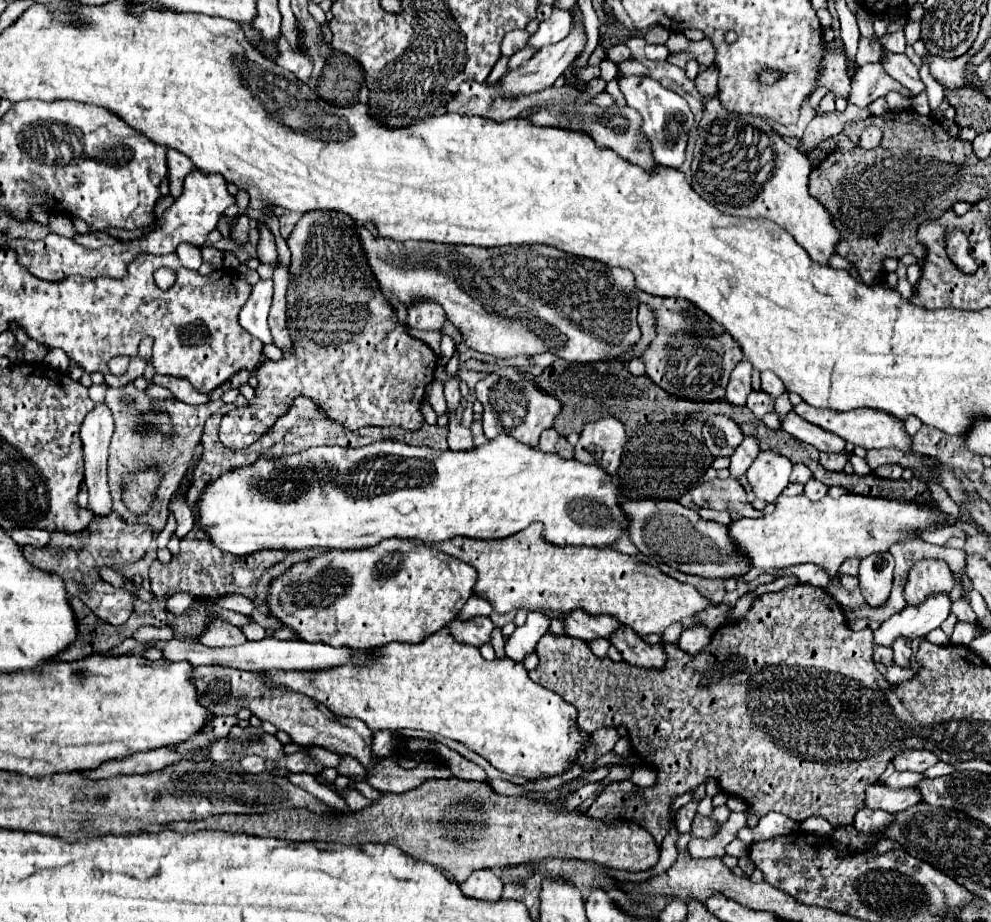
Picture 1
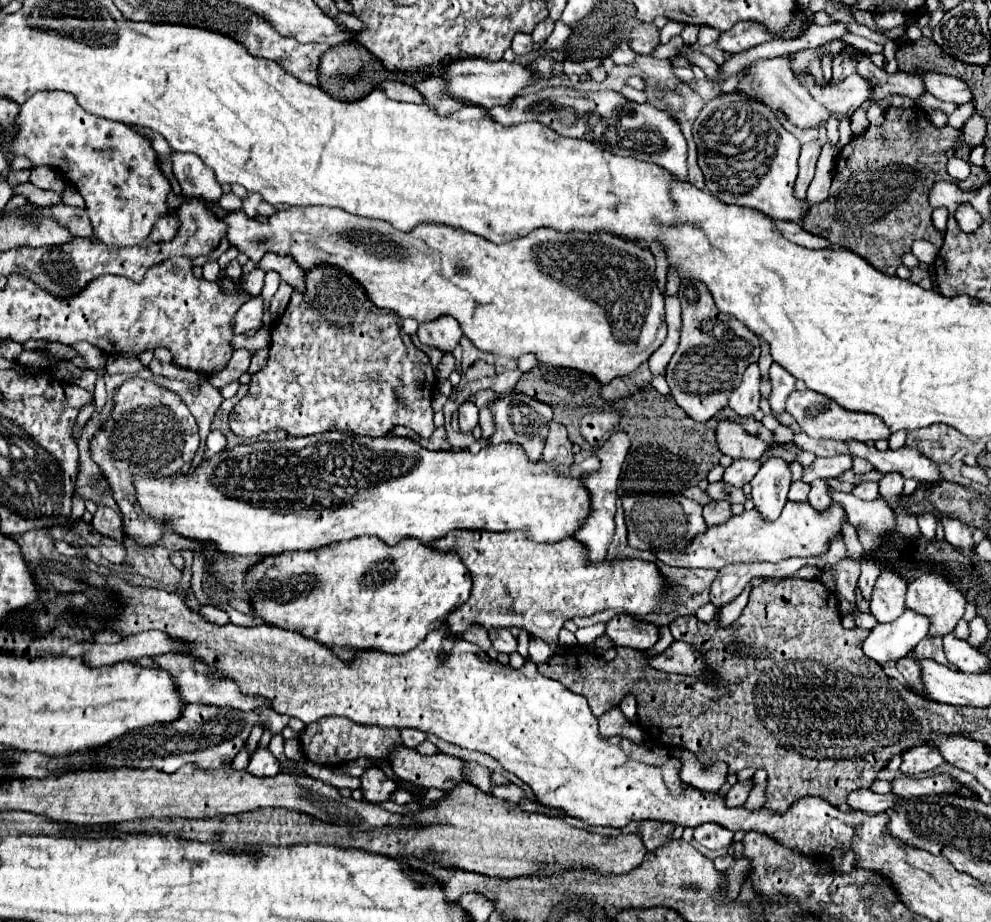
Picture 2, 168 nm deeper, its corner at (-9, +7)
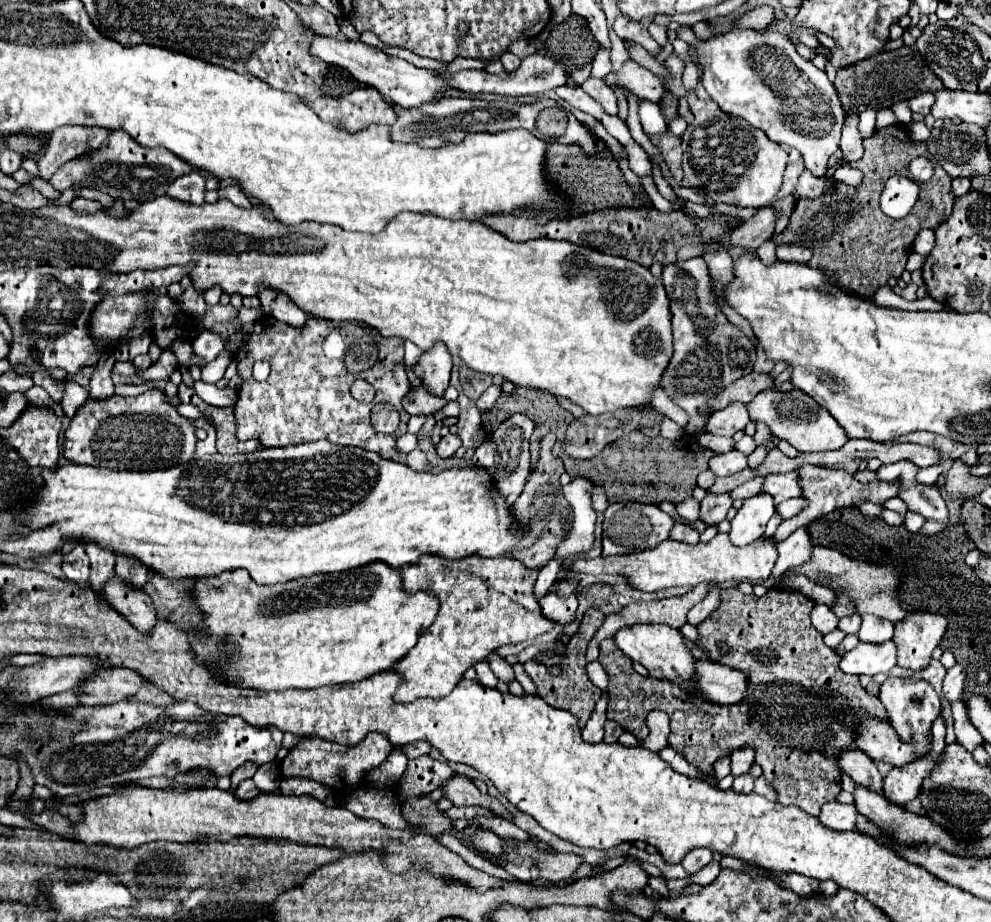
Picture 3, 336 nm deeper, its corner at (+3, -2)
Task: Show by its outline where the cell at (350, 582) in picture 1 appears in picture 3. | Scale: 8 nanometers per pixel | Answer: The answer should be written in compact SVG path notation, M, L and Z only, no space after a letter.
M371 563L371 565L359 567L359 569L351 569L347 573L303 577L303 579L285 581L285 583L279 583L279 585L259 585L249 577L247 571L237 569L237 571L221 573L219 577L207 577L207 579L195 581L191 597L197 603L197 611L203 615L203 623L205 623L205 627L191 629L191 651L195 653L195 657L199 657L199 661L209 665L221 681L241 685L241 687L247 687L247 689L257 689L257 691L273 691L273 689L289 689L289 687L315 689L315 687L323 687L323 685L355 683L355 681L367 679L375 673L381 673L381 671L389 669L391 665L395 665L399 659L403 659L407 655L407 651L417 643L421 633L435 621L435 615L439 611L439 601L435 599L435 595L429 595L425 591L419 591L415 595L405 593L401 589L399 571L387 567L385 563Z

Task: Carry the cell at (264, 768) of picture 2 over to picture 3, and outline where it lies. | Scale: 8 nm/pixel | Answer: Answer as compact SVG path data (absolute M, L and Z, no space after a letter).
M251 779L241 781L239 787L237 787L237 791L235 791L235 797L239 797L241 801L251 801L251 799L255 799L257 795L259 795L259 789L255 787L255 783L253 783Z

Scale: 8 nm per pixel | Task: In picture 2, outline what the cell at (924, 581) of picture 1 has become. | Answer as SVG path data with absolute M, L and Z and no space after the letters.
M923 574L907 586L905 606L931 618L929 636L953 632L965 612L965 596L947 580L947 576Z

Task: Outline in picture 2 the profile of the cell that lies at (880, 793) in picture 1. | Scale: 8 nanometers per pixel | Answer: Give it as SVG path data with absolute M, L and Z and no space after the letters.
M863 788L863 790L855 790L849 794L849 806L853 810L863 810L863 812L869 812L869 814L877 814L877 812L885 812L893 806L897 806L903 798L901 796L895 796L893 792L891 794L877 794L869 788Z

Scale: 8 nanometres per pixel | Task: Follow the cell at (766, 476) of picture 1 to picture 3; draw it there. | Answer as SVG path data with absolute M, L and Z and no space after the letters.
M757 493L755 497L745 499L743 507L737 511L735 519L731 521L731 529L729 529L731 543L737 547L743 547L763 537L765 525L773 517L773 513L775 513L775 507L773 507L771 495Z

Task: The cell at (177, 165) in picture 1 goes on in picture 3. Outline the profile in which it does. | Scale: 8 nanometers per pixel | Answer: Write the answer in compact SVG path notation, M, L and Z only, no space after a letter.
M189 173L175 179L167 191L169 197L175 197L185 203L203 203L205 201L205 179L199 173Z

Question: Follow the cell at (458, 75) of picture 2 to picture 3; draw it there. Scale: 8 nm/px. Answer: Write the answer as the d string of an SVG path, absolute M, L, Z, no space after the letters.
M315 35L313 43L311 43L311 53L331 65L339 65L343 69L347 69L357 81L379 89L381 95L385 95L387 99L391 99L393 103L399 103L403 107L419 107L425 101L437 101L443 99L443 91L449 89L441 77L433 75L427 69L419 69L399 57L391 57L387 53L383 53L381 49L369 47L361 41L337 41L325 35Z

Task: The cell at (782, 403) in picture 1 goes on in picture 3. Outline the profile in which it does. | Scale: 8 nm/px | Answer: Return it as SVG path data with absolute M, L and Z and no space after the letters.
M731 449L727 453L715 455L709 459L709 469L717 475L717 477L727 477L733 473L739 473L747 467L747 455L739 453L737 449Z

